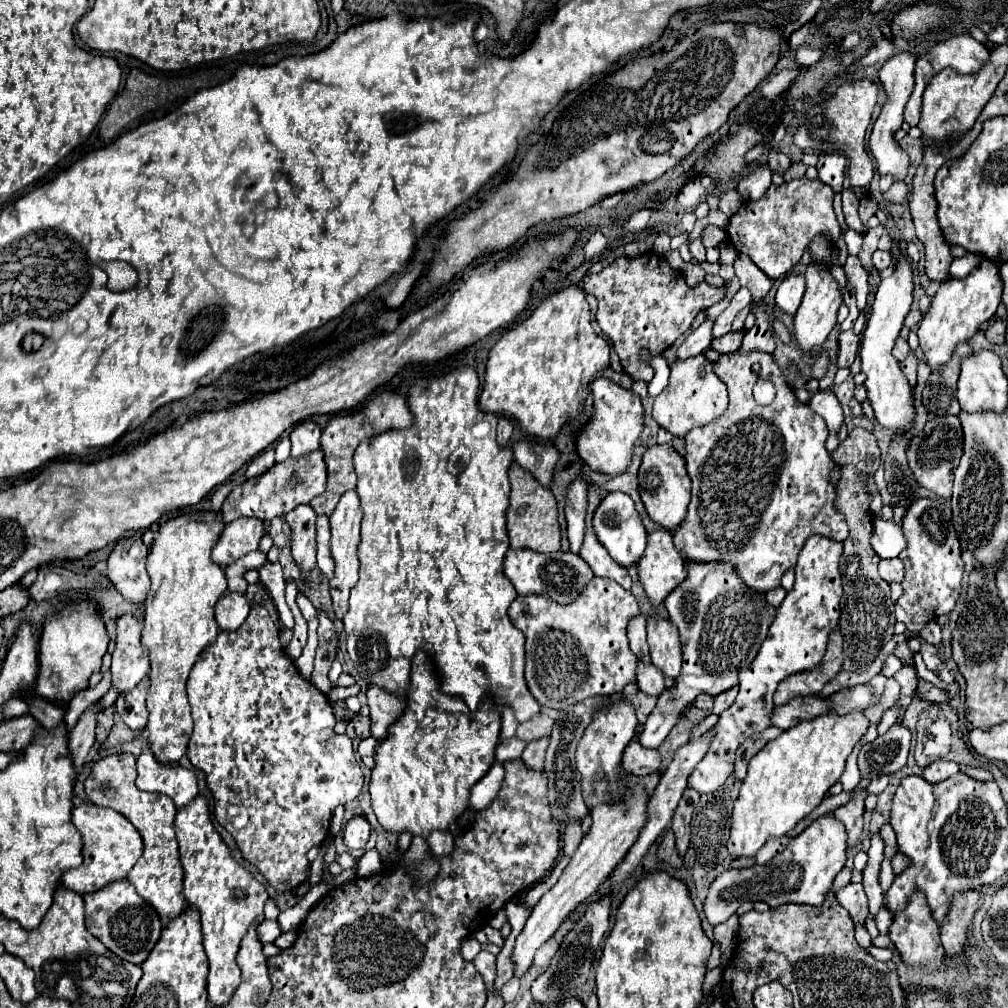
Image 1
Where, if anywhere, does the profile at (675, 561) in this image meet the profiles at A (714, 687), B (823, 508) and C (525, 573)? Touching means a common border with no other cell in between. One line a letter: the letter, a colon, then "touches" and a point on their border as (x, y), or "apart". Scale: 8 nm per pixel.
A: touches (678, 583)
B: touches (676, 547)
C: apart

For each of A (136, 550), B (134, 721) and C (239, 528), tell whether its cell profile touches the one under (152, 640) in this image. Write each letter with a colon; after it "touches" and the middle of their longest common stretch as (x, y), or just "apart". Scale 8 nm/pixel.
A: touches (147, 575)
B: touches (145, 701)
C: touches (213, 548)

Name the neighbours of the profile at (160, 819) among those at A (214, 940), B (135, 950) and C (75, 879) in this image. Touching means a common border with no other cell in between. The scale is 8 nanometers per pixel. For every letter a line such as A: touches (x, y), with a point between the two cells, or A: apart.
A: touches (179, 858)
B: touches (145, 900)
C: touches (131, 823)

